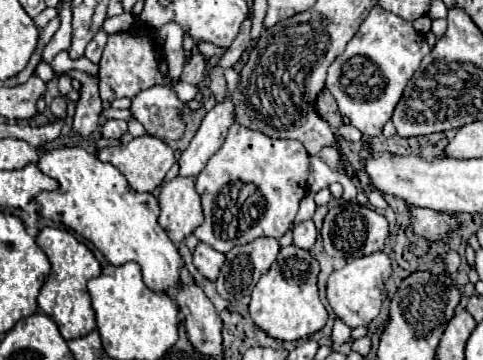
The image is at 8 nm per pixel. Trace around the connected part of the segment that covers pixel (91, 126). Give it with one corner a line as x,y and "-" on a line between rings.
71,70
71,79
81,82
79,90
79,102
75,108
75,122
73,130
81,136
89,136
97,130
99,126
99,116
101,116
101,98
99,98
99,88
97,88
97,76
91,76
81,70

